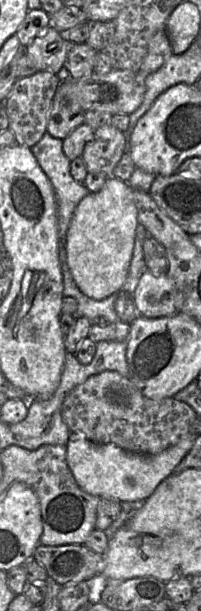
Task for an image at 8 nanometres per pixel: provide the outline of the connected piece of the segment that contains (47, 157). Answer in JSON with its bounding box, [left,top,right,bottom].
[30,132,90,263]

